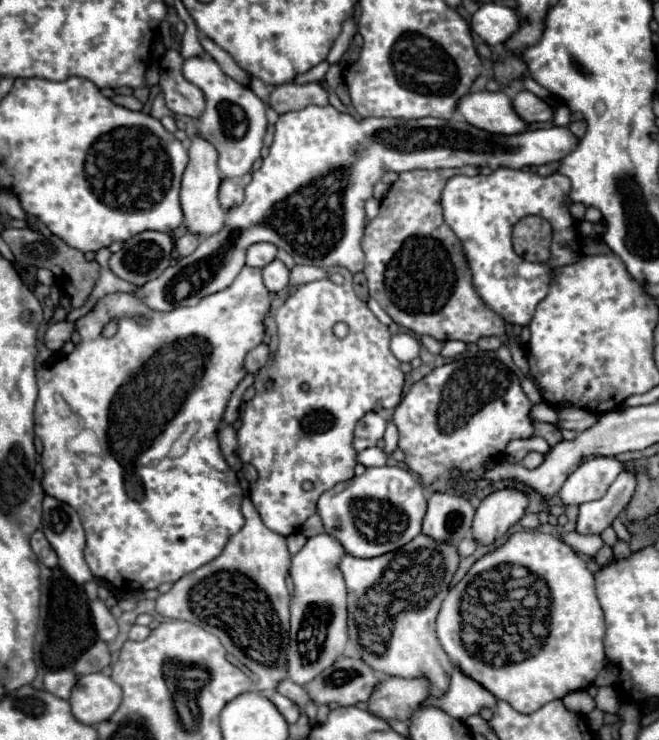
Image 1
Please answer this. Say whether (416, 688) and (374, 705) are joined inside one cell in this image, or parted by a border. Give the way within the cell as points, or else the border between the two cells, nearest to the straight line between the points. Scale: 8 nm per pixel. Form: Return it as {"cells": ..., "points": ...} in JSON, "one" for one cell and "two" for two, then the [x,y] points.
{"cells":"one","points":[[381,702]]}

